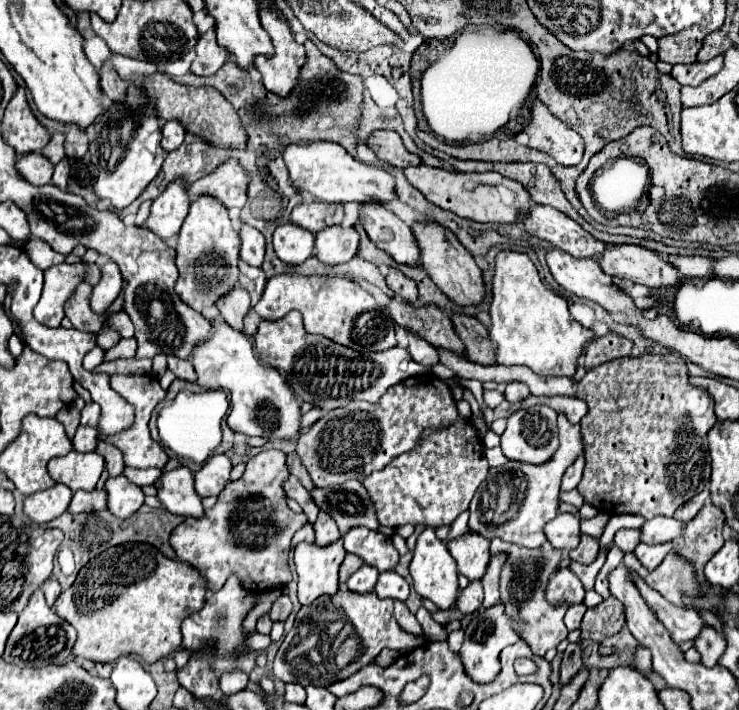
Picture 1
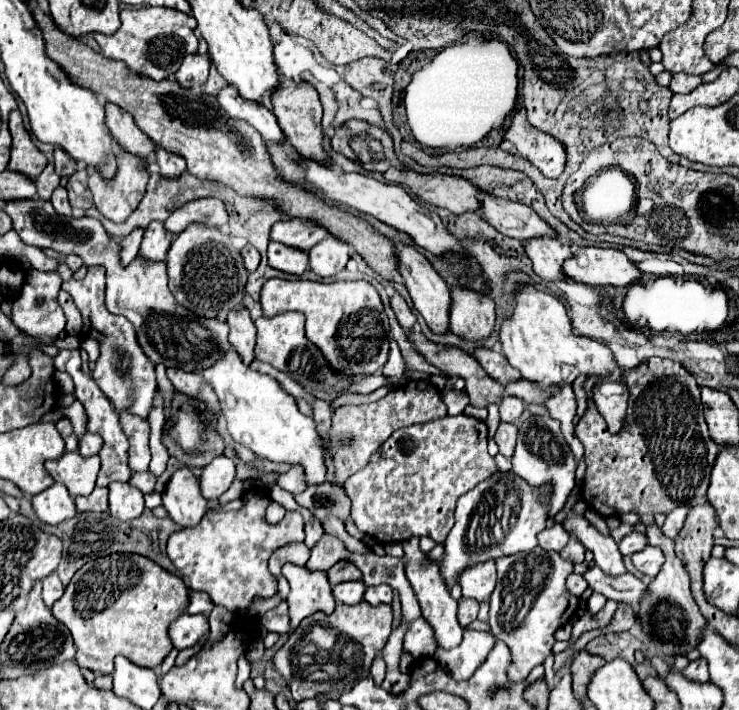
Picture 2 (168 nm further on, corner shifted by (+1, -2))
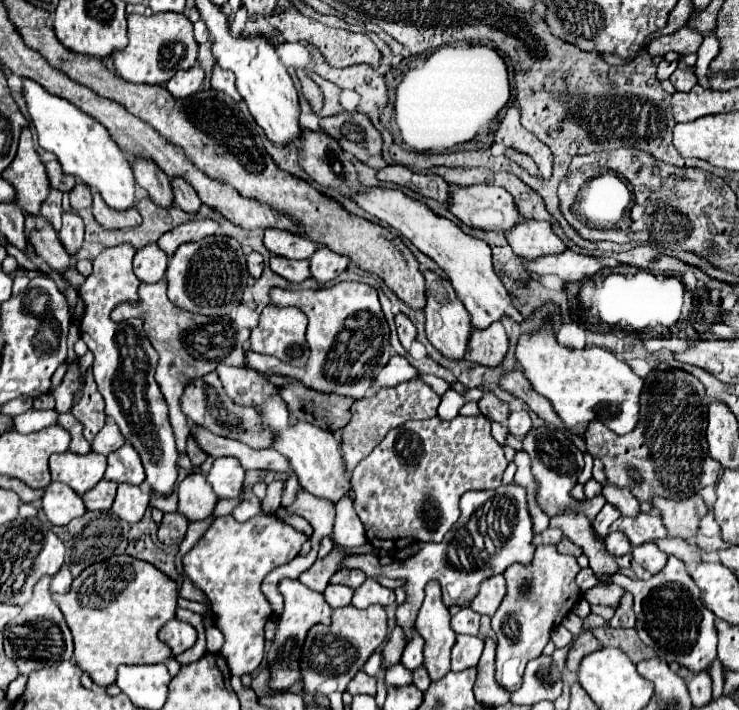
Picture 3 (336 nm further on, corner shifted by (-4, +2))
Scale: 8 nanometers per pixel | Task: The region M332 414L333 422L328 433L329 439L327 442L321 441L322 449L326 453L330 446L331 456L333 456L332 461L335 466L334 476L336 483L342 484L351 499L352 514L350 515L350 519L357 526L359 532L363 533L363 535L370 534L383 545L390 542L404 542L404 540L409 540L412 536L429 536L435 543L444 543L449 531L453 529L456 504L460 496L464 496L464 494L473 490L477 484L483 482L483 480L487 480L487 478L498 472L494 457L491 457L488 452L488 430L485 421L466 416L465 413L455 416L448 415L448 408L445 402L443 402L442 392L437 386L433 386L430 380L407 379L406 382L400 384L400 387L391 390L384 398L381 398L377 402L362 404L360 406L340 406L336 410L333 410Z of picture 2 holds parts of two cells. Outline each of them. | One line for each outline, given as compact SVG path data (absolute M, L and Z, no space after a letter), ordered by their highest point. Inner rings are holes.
M411 380L400 384L377 402L360 406L345 405L332 411L332 424L328 433L328 441L321 441L324 453L331 449L335 469L336 483L343 484L352 474L368 466L387 439L400 428L422 424L430 420L438 420L448 415L448 408L443 402L442 392L433 386L430 380Z
M465 413L430 420L400 428L373 454L368 466L355 472L342 486L351 499L350 519L363 535L370 534L380 543L404 542L412 536L430 537L435 543L444 543L453 529L457 501L480 482L498 472L488 452L488 433L485 421Z

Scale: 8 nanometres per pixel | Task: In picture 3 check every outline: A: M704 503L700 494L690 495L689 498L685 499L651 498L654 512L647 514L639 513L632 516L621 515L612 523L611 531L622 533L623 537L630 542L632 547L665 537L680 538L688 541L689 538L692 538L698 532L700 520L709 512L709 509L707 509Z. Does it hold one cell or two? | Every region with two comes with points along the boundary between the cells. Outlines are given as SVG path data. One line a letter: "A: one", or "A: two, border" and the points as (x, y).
A: two, border (654, 512), (661, 518), (667, 536)

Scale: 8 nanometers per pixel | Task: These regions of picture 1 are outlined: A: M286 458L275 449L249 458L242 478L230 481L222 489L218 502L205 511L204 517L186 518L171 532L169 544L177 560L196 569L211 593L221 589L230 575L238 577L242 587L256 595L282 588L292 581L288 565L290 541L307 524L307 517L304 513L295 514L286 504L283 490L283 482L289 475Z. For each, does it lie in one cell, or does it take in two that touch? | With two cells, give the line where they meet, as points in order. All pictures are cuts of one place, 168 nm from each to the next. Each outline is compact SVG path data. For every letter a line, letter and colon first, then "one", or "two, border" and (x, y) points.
A: one

